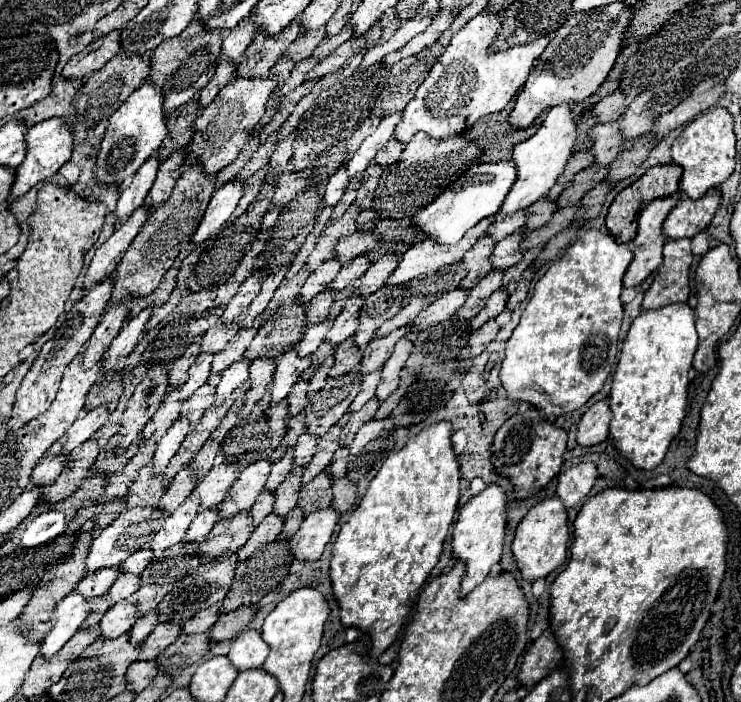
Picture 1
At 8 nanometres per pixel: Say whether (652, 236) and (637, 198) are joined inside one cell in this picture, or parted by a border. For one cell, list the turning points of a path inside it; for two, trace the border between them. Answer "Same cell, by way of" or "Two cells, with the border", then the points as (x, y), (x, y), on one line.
Two cells, with the border (629, 245), (636, 237), (637, 221), (642, 210), (650, 202), (658, 198), (673, 196)

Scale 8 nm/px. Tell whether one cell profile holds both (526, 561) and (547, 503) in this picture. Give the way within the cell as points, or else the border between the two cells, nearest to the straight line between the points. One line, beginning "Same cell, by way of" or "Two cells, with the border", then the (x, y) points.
Same cell, by way of (545, 535)

